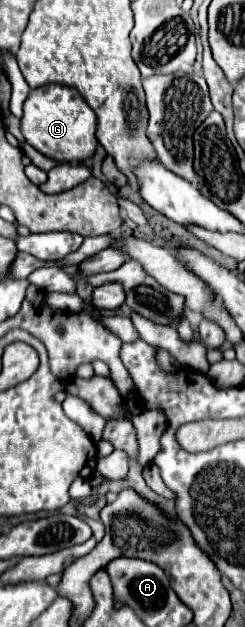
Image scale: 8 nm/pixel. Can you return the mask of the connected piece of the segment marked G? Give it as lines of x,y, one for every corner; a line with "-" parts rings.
42,85
32,89
24,103
24,117
20,121
26,143
38,149
42,155
56,161
84,161
98,145
96,141
96,115
80,93
66,85

